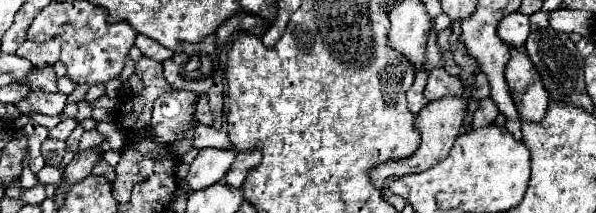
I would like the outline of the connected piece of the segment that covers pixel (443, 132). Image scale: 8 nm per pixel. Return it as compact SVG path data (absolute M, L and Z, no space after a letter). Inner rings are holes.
M468 91L462 95L462 97L446 97L446 99L440 99L440 101L434 101L430 105L426 105L420 113L418 113L418 131L422 135L422 143L418 147L418 151L406 159L392 159L392 161L386 161L386 163L380 163L378 167L372 167L368 171L370 175L370 181L374 183L374 187L378 187L382 191L384 187L384 181L388 177L396 177L396 175L408 175L408 173L422 173L426 169L430 169L432 165L440 163L442 159L448 157L448 151L454 143L454 139L458 137L458 129L464 121L464 107L466 107L466 101L468 101Z

